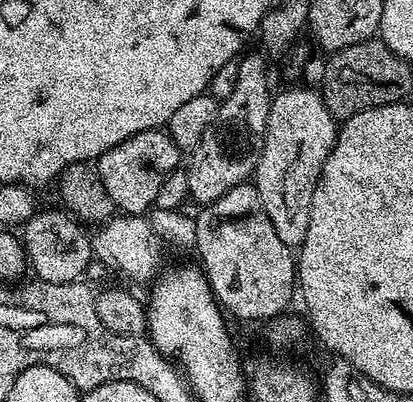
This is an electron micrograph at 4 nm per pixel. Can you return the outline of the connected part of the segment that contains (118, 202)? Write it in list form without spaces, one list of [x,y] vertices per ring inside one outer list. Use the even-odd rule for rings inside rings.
[[[150,130],[137,132],[122,144],[108,148],[95,161],[97,177],[103,182],[103,190],[111,194],[114,209],[130,212],[130,217],[137,218],[150,207],[156,205],[159,186],[163,186],[163,178],[178,171],[177,164],[183,159],[181,149],[175,146],[168,131]]]

